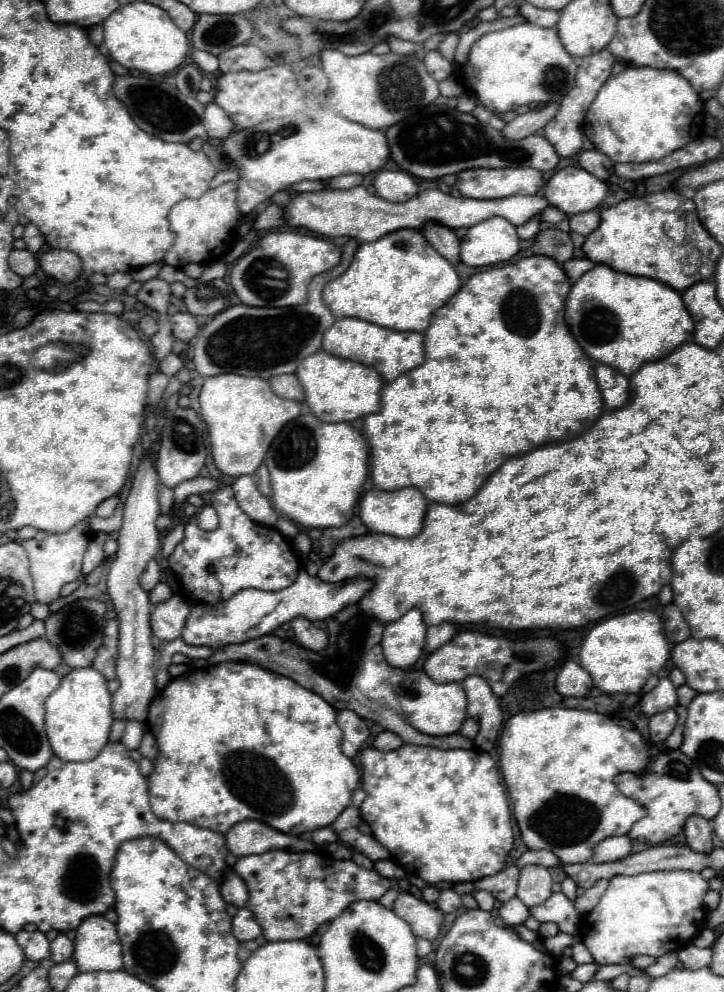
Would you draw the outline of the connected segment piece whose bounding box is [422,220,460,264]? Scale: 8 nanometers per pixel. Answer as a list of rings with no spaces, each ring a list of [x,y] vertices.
[[[430,220],[422,226],[422,234],[450,264],[460,262],[460,242],[452,228]]]

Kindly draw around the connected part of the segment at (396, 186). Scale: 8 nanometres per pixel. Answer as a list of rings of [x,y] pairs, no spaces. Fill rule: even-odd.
[[[380,170],[374,178],[376,194],[388,202],[406,202],[418,194],[418,182],[404,170]]]

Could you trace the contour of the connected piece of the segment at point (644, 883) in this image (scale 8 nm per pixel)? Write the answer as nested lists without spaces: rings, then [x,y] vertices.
[[[690,870],[614,876],[594,910],[582,918],[582,942],[600,966],[630,964],[634,956],[642,954],[660,958],[666,952],[678,952],[694,940],[700,918],[706,918],[706,912],[702,914],[706,890],[708,882],[700,872]]]

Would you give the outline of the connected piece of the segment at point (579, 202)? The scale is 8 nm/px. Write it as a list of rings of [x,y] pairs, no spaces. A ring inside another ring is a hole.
[[[564,168],[554,172],[544,188],[544,198],[550,206],[562,210],[566,216],[588,212],[600,206],[606,198],[608,184],[586,174],[582,168]]]

